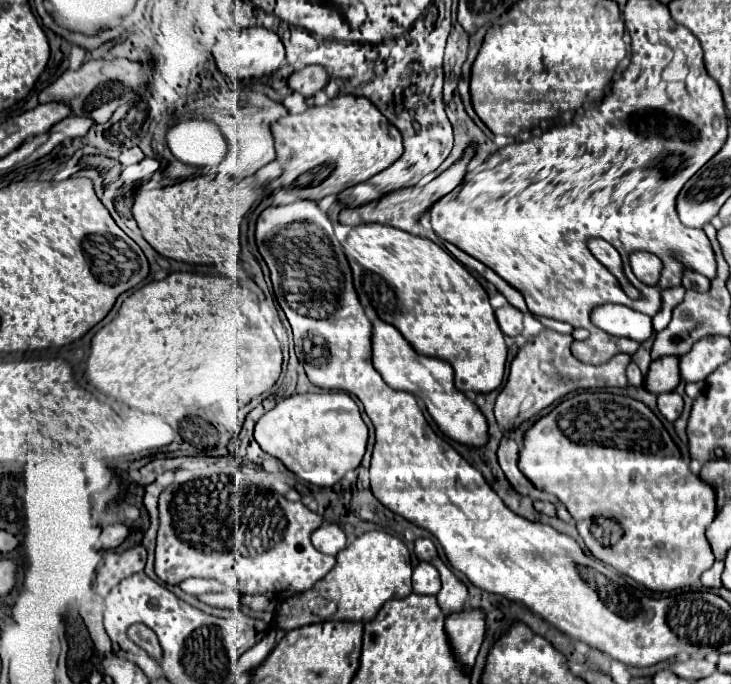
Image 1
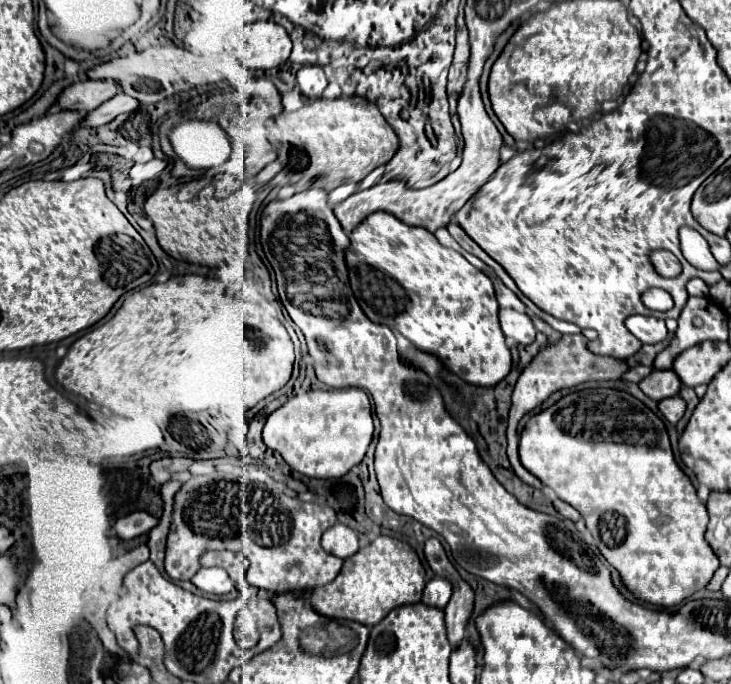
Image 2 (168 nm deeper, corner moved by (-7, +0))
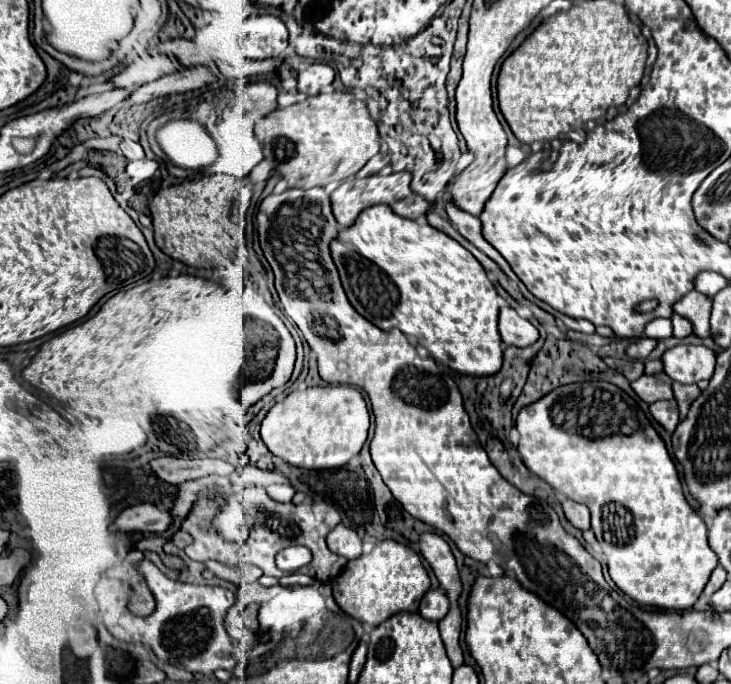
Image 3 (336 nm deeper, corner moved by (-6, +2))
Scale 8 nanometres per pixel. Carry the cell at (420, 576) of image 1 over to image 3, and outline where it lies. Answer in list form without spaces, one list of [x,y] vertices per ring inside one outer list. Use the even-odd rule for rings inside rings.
[[[442,587],[430,589],[420,601],[420,615],[430,621],[440,621],[448,613],[448,595]]]

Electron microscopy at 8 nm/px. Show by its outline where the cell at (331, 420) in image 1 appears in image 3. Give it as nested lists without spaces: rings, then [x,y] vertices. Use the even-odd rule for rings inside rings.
[[[352,385],[296,389],[276,403],[262,421],[262,441],[282,461],[304,469],[336,469],[356,457],[368,437],[370,415],[362,393]]]

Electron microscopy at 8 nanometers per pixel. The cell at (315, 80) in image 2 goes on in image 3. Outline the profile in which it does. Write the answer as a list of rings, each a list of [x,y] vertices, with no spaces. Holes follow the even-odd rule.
[[[314,63],[300,71],[298,75],[298,91],[304,95],[318,95],[324,87],[332,85],[334,69],[326,63]]]

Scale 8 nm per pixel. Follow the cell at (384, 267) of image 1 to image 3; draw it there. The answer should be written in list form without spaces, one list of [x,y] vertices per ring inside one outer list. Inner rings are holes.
[[[374,205],[374,207],[368,207],[364,209],[358,219],[354,221],[352,227],[340,231],[340,235],[330,243],[330,249],[332,249],[332,259],[338,267],[338,273],[340,273],[340,279],[342,279],[342,285],[344,285],[344,291],[346,295],[350,297],[350,303],[352,307],[362,315],[366,317],[370,323],[374,323],[376,327],[380,327],[382,331],[388,331],[392,327],[398,327],[406,337],[416,337],[418,345],[422,345],[424,349],[428,349],[430,357],[444,363],[446,367],[458,371],[458,373],[464,373],[464,375],[476,375],[476,377],[488,377],[490,373],[498,373],[498,369],[502,367],[502,339],[500,339],[500,333],[498,333],[498,303],[496,303],[496,289],[494,285],[490,283],[490,279],[486,277],[486,271],[484,267],[474,259],[474,255],[470,251],[466,251],[458,241],[454,241],[452,237],[448,237],[446,233],[434,229],[432,225],[428,225],[426,221],[412,221],[412,219],[406,219],[406,217],[400,217],[396,215],[388,205]]]

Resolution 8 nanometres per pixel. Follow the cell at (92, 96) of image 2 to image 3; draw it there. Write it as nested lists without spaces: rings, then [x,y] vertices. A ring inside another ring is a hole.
[[[162,55],[136,59],[130,65],[126,65],[124,71],[116,73],[108,83],[116,89],[134,91],[136,87],[140,87],[144,83],[150,83],[150,81],[158,79],[160,75],[168,75],[176,69],[178,69],[178,65],[174,61],[170,61],[168,57],[162,57]]]

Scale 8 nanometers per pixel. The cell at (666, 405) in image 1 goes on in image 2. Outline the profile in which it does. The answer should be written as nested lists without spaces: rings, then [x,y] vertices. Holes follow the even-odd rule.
[[[677,395],[677,397],[671,397],[671,399],[665,399],[659,403],[659,411],[663,413],[663,417],[669,421],[669,423],[677,423],[683,413],[685,413],[685,401]]]

